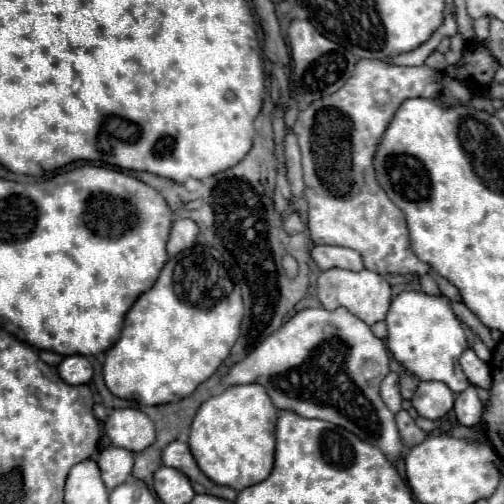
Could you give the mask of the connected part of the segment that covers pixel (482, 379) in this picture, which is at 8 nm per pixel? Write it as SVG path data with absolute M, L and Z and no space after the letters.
M467 348L461 358L459 358L459 364L467 376L467 380L473 384L473 386L481 386L481 388L489 388L491 386L491 372L489 372L489 366L477 358L477 354Z

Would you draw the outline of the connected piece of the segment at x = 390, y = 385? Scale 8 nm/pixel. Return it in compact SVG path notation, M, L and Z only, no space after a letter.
M387 374L383 378L381 398L393 414L397 414L401 410L401 394L399 394L399 376L397 374Z

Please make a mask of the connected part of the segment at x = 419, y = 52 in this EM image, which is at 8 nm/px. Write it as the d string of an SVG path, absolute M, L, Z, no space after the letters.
M437 31L427 42L411 52L394 57L390 60L390 63L399 66L421 66L424 64L427 57L437 49L437 46L441 41L435 34L437 34Z

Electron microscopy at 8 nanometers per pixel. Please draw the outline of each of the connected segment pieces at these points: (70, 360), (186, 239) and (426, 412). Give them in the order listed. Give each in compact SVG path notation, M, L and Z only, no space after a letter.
M67 356L57 370L65 382L71 382L71 386L87 384L93 378L93 366L85 356Z
M175 220L171 228L171 236L167 242L167 254L175 256L197 244L199 226L193 220Z
M419 382L411 404L419 416L439 422L453 408L453 400L455 394L443 382Z

